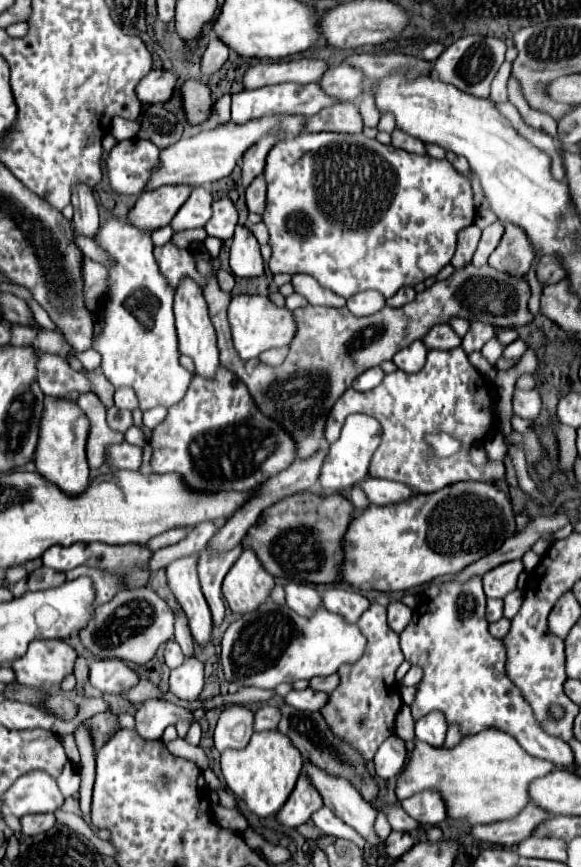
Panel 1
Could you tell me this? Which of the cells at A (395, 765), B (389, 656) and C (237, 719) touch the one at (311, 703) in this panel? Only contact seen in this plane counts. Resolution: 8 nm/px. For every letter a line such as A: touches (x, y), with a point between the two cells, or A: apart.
A: apart
B: touches (325, 702)
C: apart

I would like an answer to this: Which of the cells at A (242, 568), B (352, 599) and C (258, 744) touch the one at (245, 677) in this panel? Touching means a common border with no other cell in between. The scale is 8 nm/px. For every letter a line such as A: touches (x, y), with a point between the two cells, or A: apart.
A: touches (253, 609)
B: touches (338, 613)
C: apart

